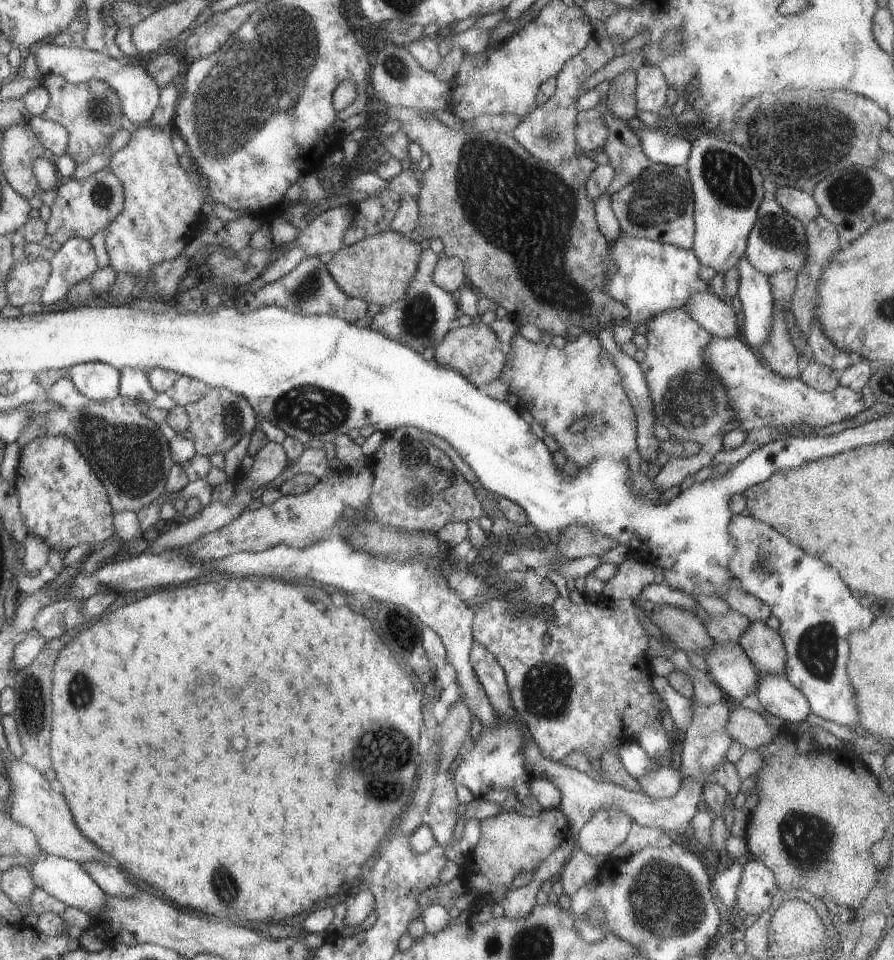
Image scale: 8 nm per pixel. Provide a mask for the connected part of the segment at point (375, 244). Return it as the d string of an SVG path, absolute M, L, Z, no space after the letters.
M386 229L354 244L343 246L333 257L324 261L331 279L346 296L383 308L405 295L410 281L414 279L423 247L422 243L412 242L405 235Z

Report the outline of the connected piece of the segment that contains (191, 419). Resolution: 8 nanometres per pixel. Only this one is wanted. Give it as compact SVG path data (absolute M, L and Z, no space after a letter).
M209 387L197 401L188 403L184 407L184 412L188 417L186 430L191 434L190 442L193 444L194 452L205 457L215 452L224 454L242 435L249 434L258 426L258 418L243 396L235 395L220 387Z

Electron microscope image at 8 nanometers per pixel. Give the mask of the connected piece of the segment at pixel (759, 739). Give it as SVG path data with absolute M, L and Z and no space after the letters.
M732 705L724 732L731 742L745 749L755 749L772 741L775 730L758 713Z

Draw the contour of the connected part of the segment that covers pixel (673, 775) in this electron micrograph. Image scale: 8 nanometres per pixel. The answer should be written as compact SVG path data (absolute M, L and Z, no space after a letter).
M671 765L657 766L639 777L636 782L639 789L635 792L653 799L665 799L679 791L682 780L680 766L672 768Z

